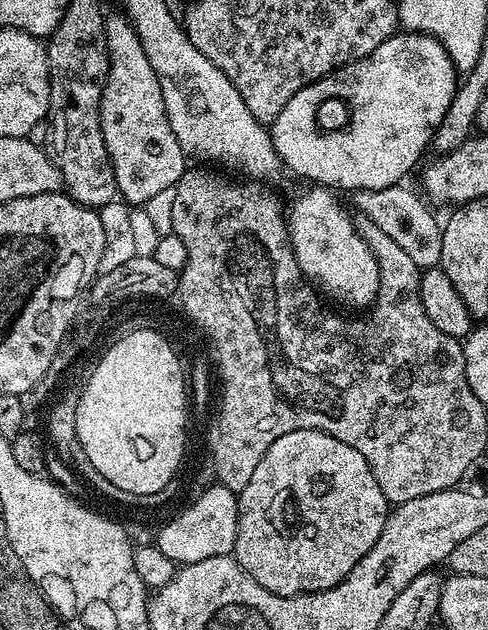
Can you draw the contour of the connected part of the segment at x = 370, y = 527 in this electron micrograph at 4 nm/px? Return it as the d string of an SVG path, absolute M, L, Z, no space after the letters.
M294 430L290 434L282 434L282 438L278 438L278 442L270 446L270 450L266 450L262 462L254 466L254 474L250 474L250 482L246 482L244 489L238 493L236 501L238 502L238 534L232 547L232 556L240 563L242 570L250 574L254 582L258 582L258 586L270 590L270 594L279 596L301 596L307 592L325 592L338 586L338 582L345 580L358 566L358 562L366 558L370 546L378 542L378 534L382 534L390 511L389 502L382 494L382 486L378 486L366 458L362 458L362 454L354 450L354 446L346 446L346 442L338 442L338 438L318 430Z

